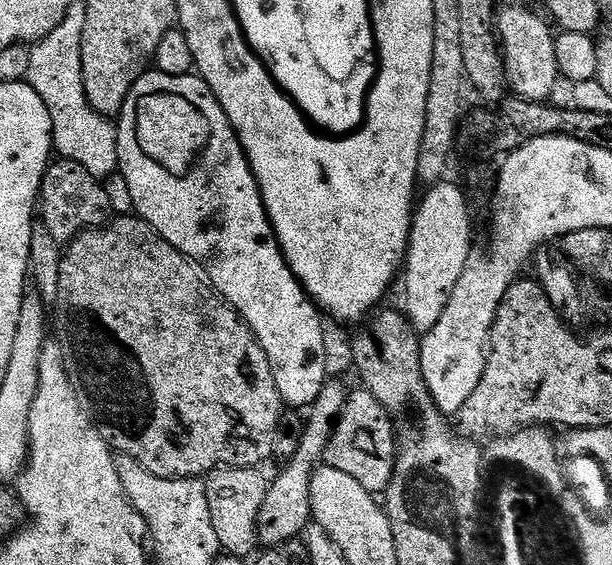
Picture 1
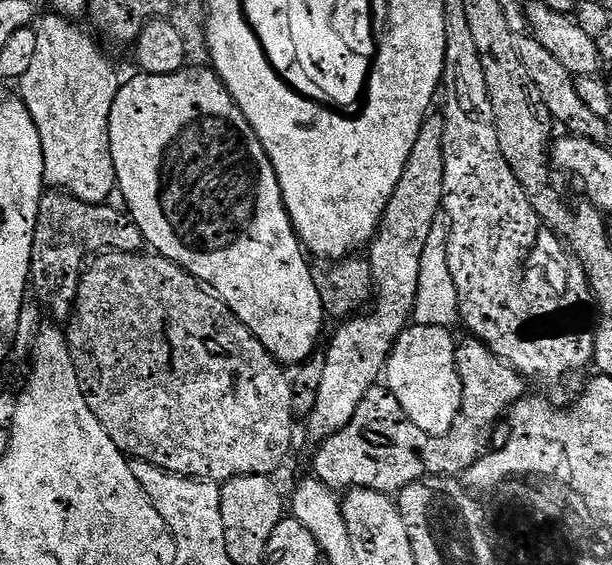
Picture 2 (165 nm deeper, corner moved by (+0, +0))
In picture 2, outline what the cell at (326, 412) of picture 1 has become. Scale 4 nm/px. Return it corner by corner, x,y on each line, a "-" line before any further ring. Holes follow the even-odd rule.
436,114
429,115
424,125
418,130
418,138
414,138
414,146
410,150
410,158
406,158
406,166
402,170
402,178
398,178
398,186
394,186
394,194
390,194
386,210
382,214
379,226
372,243
366,248
366,261
372,272
372,286
374,299
371,301
372,312
353,315
345,319
340,329
332,336
328,344
328,353
324,356
324,369
320,372
320,385
316,388
316,405
308,416
308,436
315,442
328,440
338,434
354,418
362,398
371,388
377,387
382,369
388,363
388,355
392,352
392,345
396,337
409,327
414,316
416,299
418,298
418,282
420,281
420,259
426,250
428,235
434,231
432,224
436,215
441,215
443,200
443,122

